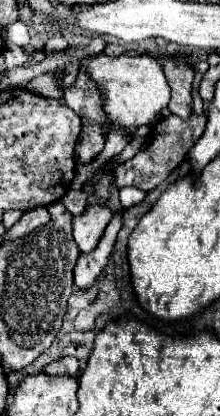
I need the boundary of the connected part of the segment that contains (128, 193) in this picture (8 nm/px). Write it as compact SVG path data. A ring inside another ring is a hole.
M121 188L119 190L119 198L121 198L123 208L129 208L133 204L139 204L145 198L145 192L135 192L135 190L137 188Z

